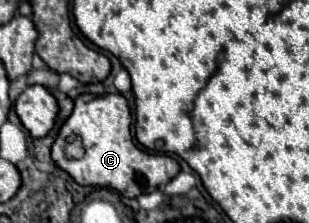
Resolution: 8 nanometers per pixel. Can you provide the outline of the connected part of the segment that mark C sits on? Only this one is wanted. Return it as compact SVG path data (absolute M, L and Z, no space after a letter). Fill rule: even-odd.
M81 94L75 98L71 116L65 120L51 148L51 158L81 186L105 186L121 192L125 198L137 198L139 194L163 190L165 184L177 176L177 160L165 154L149 154L135 146L131 136L131 112L127 100L117 94L91 96ZM69 136L79 136L85 146L85 156L79 160L67 160L63 146Z

